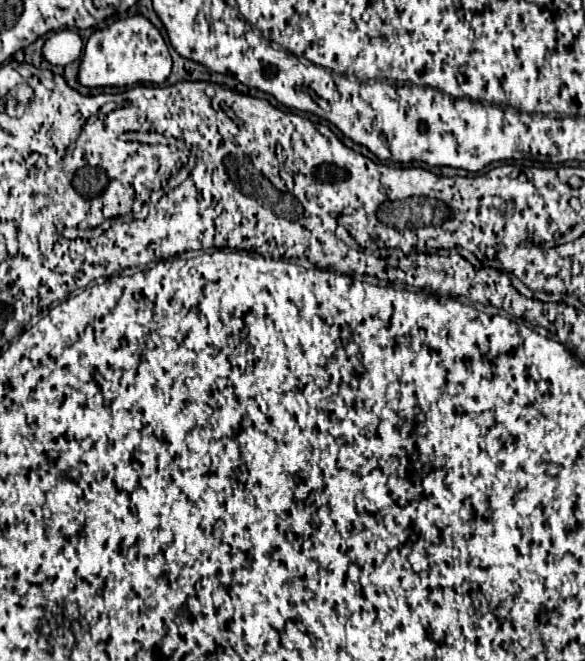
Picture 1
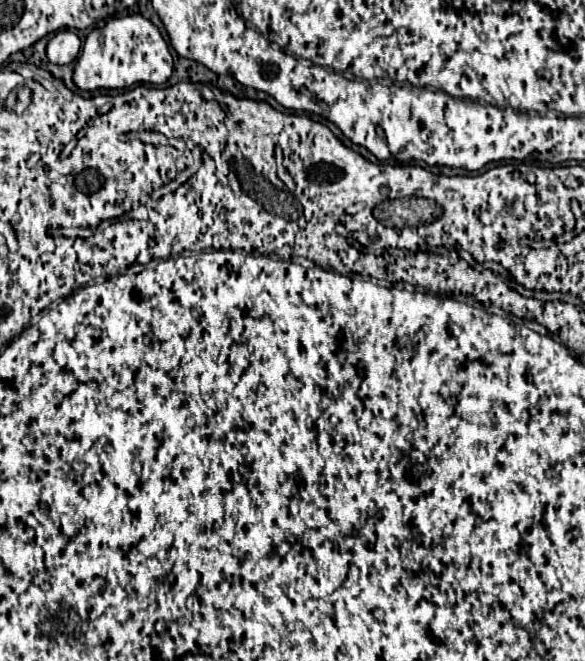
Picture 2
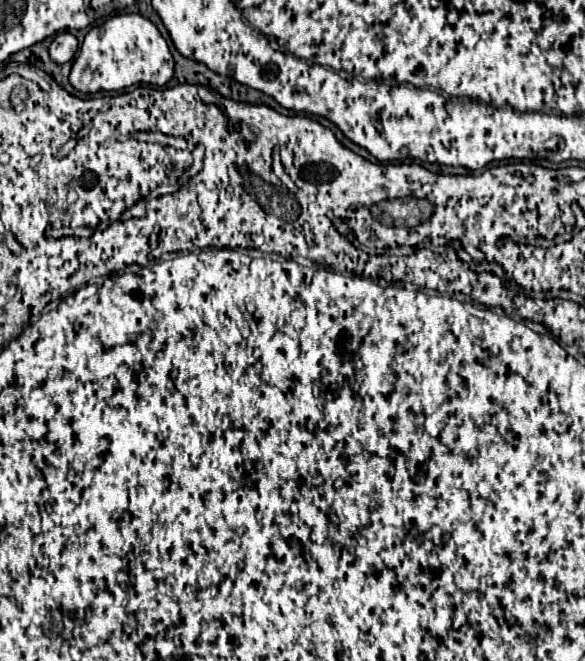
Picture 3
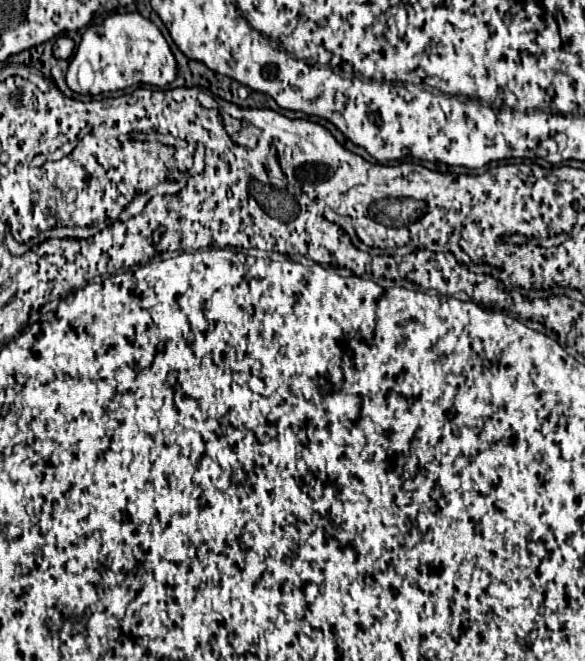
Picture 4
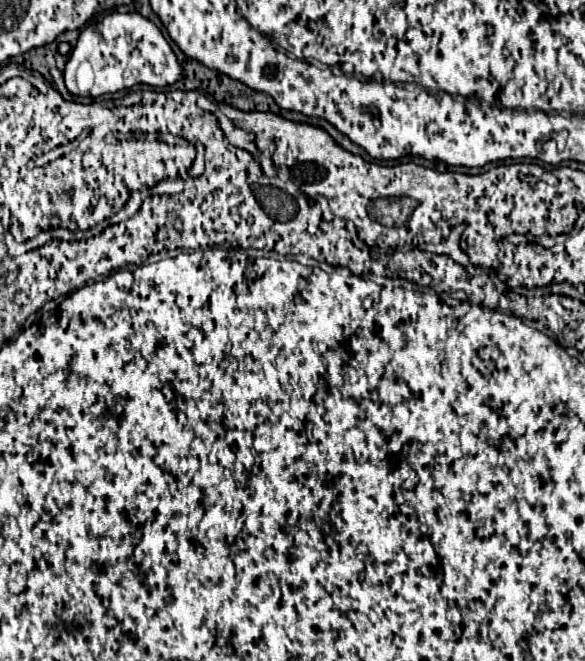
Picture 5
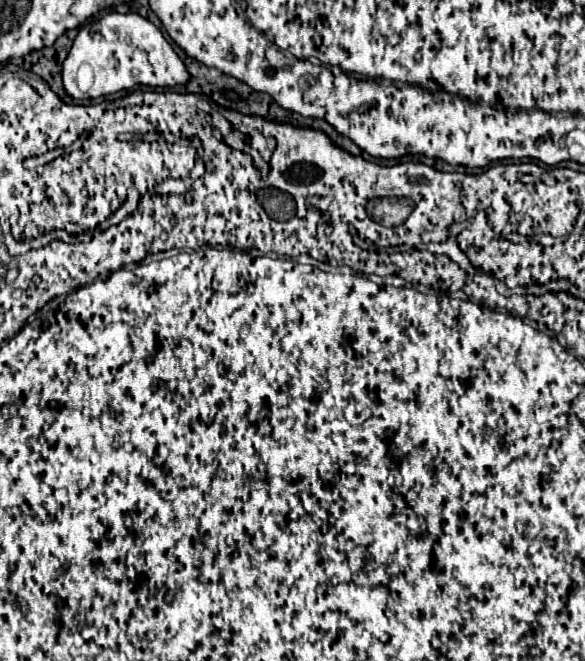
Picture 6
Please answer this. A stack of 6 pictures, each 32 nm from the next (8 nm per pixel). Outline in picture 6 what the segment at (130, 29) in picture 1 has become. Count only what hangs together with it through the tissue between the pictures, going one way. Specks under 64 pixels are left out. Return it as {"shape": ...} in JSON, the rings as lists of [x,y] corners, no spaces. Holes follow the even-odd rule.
{"shape":[[[109,12],[84,24],[62,62],[62,84],[70,98],[100,98],[136,84],[153,88],[184,86],[190,74],[162,32],[140,14]]]}

